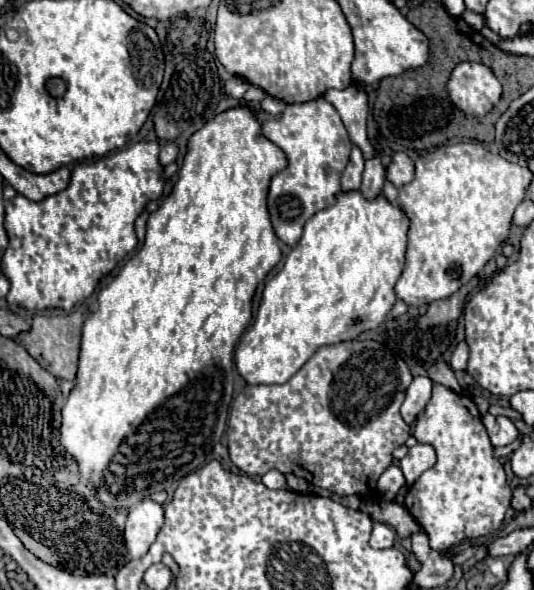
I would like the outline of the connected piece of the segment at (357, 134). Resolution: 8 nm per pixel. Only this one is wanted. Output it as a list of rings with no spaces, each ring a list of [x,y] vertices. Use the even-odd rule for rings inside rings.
[[[352,83],[350,87],[338,91],[338,89],[330,89],[324,95],[326,101],[330,101],[336,111],[340,113],[344,127],[352,139],[354,145],[358,145],[358,149],[362,151],[364,159],[372,159],[376,155],[376,149],[372,147],[368,135],[366,135],[366,115],[368,115],[368,97],[364,93],[364,89],[356,83]]]

